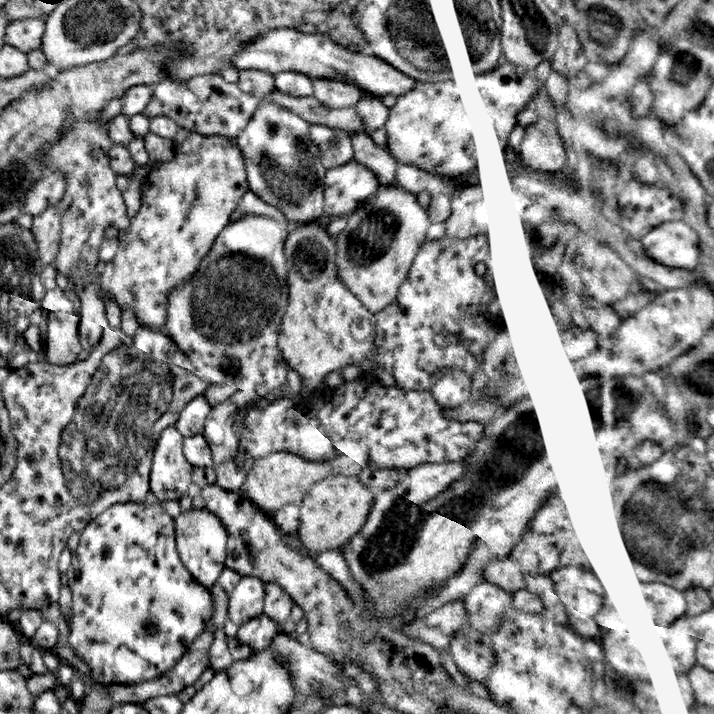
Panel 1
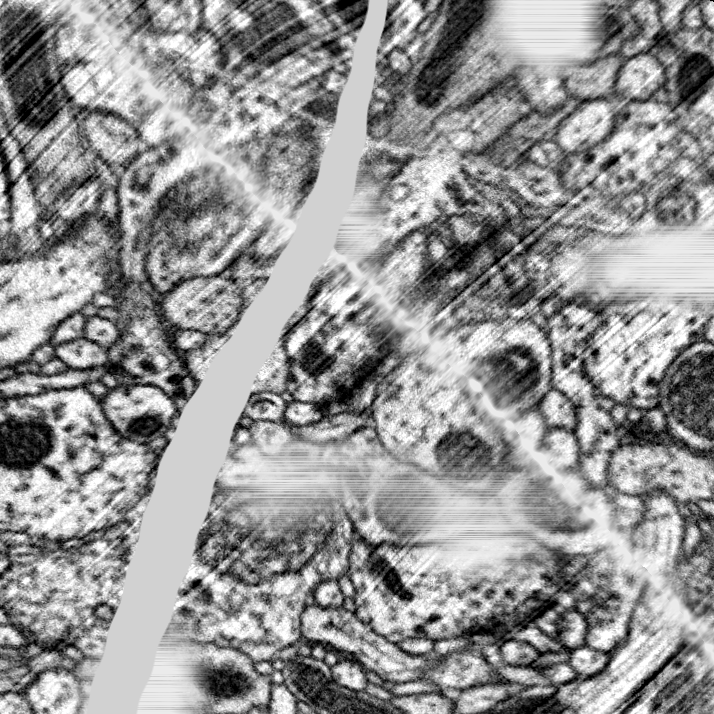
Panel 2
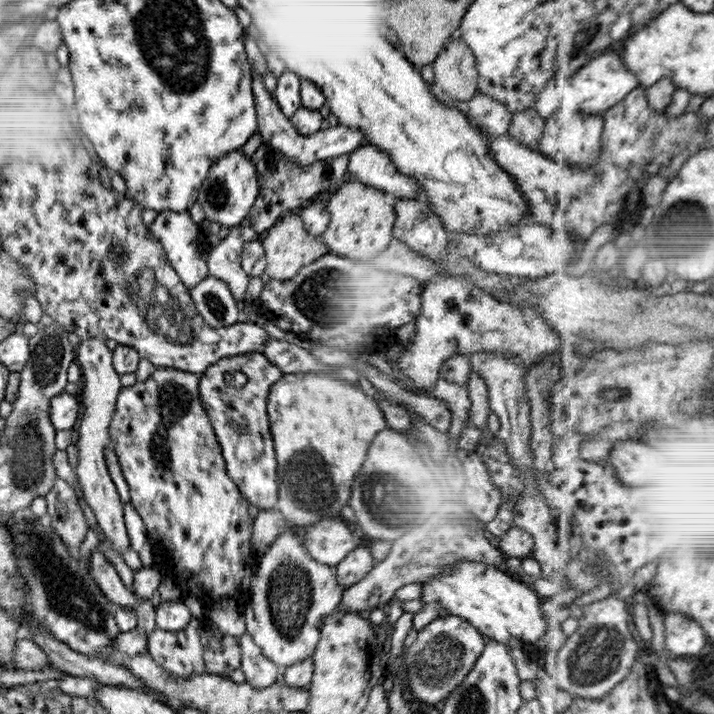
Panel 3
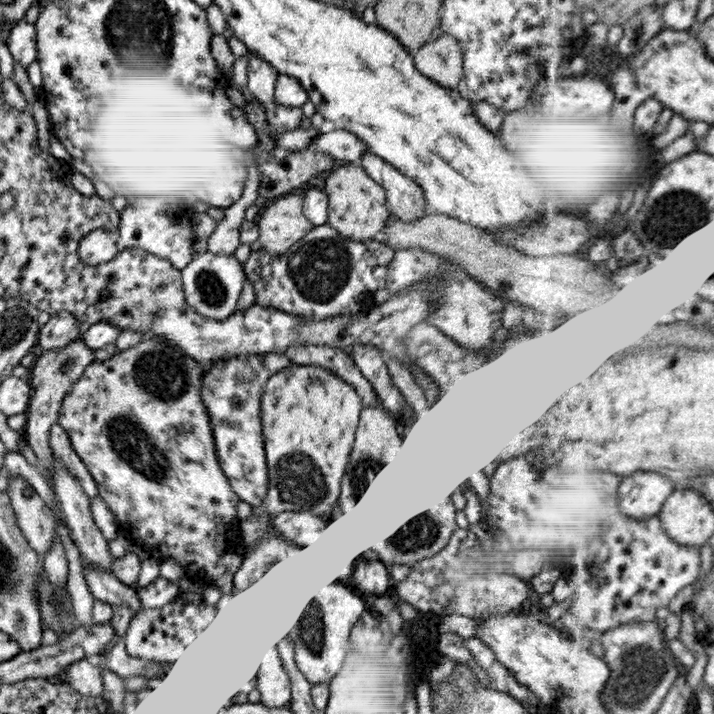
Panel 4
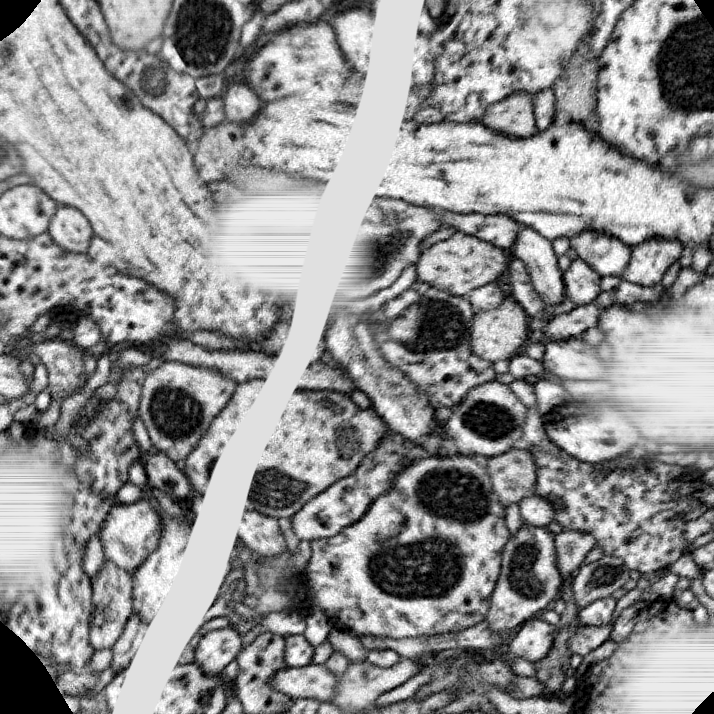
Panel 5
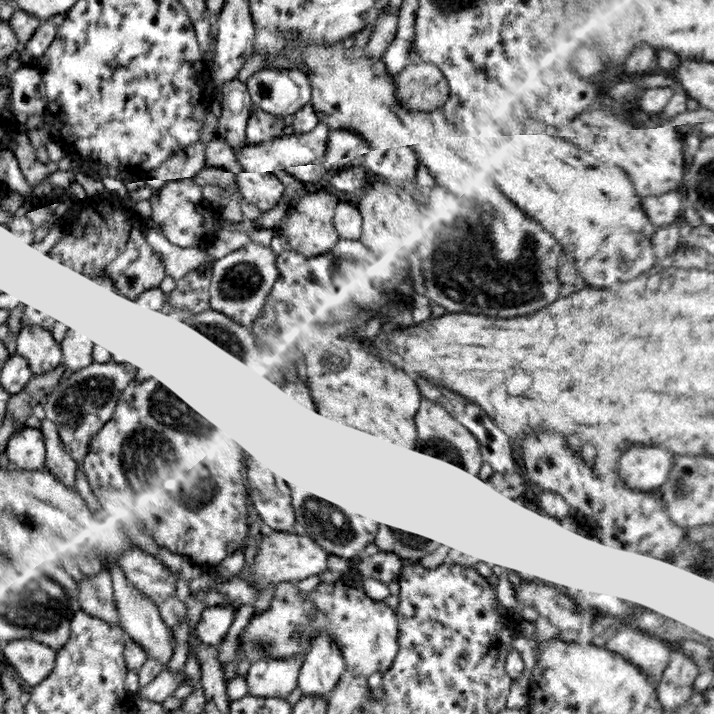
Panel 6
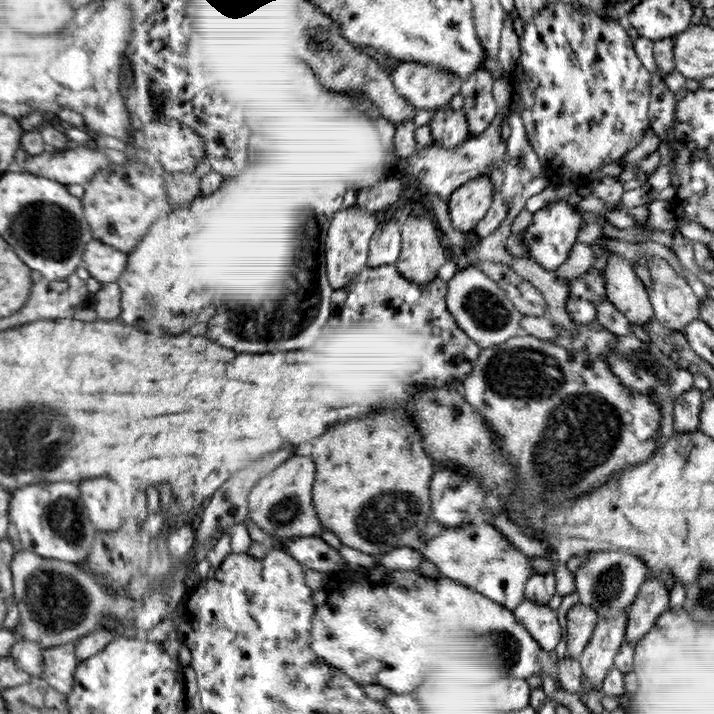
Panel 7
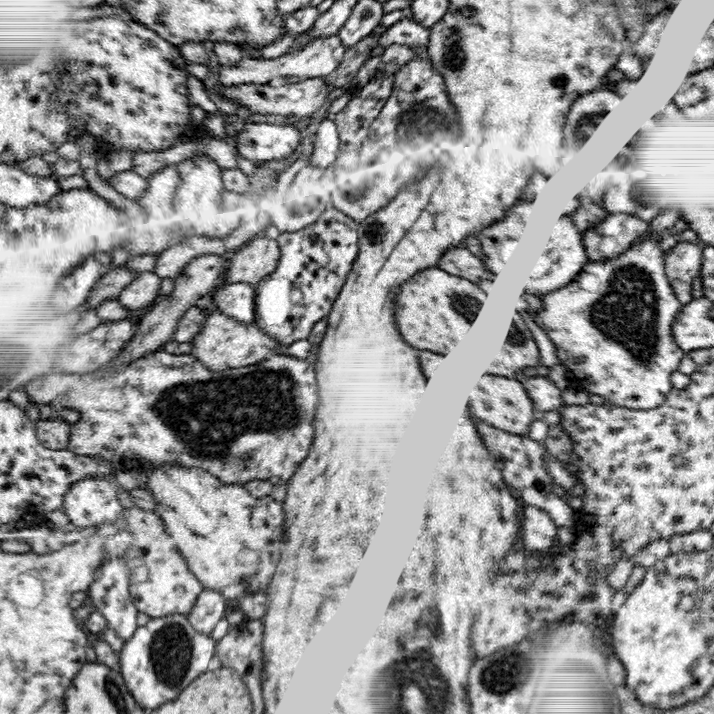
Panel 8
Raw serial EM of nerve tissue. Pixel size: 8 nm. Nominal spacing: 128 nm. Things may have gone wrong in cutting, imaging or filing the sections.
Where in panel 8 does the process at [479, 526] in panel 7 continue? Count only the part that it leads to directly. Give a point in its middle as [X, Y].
[546, 260]

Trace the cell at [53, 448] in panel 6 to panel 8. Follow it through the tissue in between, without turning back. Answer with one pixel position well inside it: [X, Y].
[406, 31]

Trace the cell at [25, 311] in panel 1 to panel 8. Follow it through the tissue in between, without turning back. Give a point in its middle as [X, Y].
[430, 8]

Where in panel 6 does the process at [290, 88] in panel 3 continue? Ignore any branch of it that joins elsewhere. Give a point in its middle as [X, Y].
[236, 42]

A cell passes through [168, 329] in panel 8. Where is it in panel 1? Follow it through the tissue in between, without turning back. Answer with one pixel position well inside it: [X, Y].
[473, 651]

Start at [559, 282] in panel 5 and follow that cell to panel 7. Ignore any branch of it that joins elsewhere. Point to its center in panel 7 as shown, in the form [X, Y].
[446, 172]

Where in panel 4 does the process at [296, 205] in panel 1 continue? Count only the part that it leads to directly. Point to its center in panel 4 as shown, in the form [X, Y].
[320, 616]

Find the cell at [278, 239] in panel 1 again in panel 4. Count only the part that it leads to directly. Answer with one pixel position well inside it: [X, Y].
[233, 390]

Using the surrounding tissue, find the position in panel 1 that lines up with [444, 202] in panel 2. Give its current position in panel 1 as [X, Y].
[507, 359]

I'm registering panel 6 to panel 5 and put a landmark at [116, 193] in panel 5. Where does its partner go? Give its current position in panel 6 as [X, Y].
[660, 385]

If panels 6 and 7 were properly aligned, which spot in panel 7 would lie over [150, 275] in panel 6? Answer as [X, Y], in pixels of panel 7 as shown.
[582, 295]

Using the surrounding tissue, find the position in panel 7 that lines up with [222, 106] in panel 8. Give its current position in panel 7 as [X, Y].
[593, 191]

